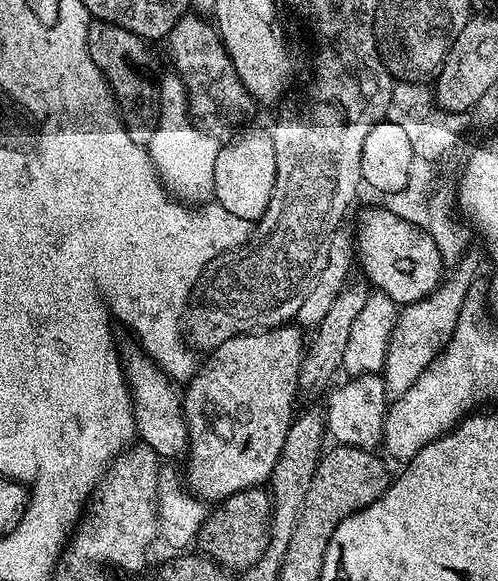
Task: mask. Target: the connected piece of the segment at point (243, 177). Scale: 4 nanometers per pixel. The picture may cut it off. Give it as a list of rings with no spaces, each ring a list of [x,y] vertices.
[[[246,128],[234,133],[235,140],[219,145],[217,162],[213,165],[213,196],[221,206],[225,206],[225,210],[229,210],[229,214],[258,222],[269,206],[271,187],[275,185],[277,162],[271,132]]]

